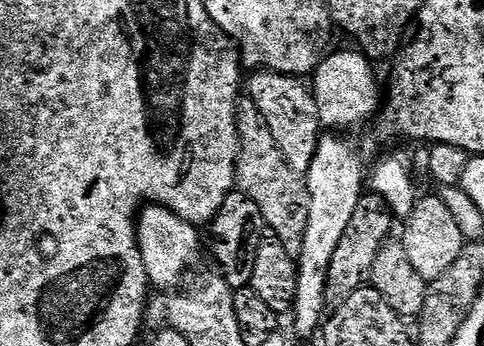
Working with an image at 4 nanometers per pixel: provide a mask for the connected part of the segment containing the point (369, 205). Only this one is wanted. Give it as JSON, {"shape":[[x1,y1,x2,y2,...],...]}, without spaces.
{"shape":[[365,194,360,197,358,206,354,206,354,214,350,214,350,222,338,242,338,250,334,250,334,258,330,258,330,270,326,278,325,305,339,306,360,288,369,283,374,258,378,258,378,250,389,243,394,217,388,204,381,196]]}

